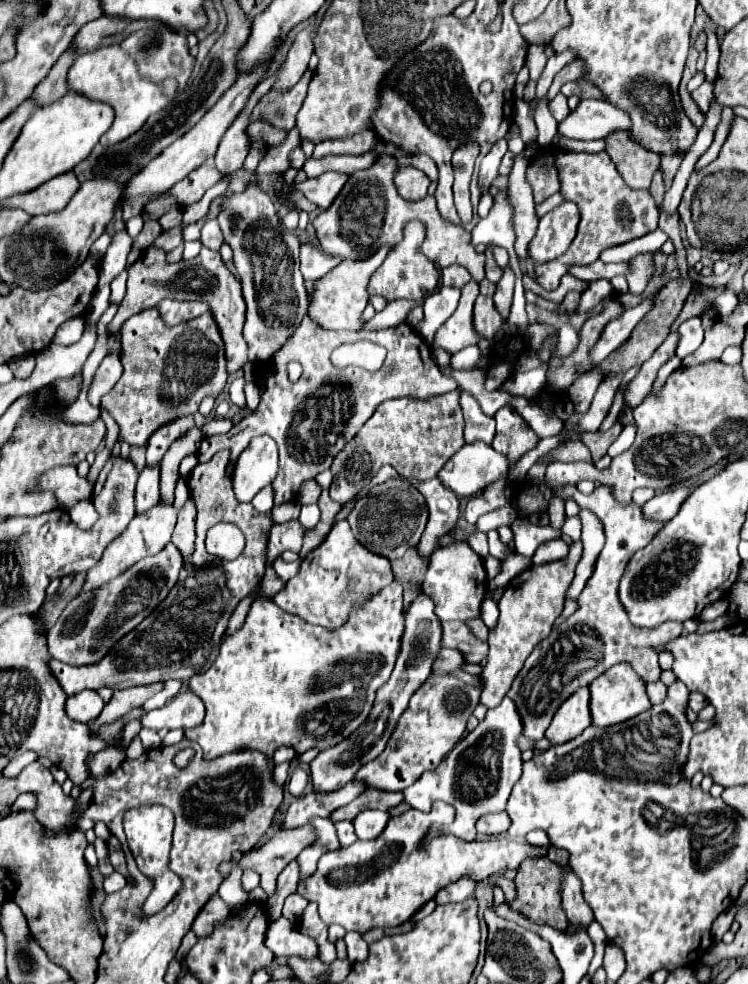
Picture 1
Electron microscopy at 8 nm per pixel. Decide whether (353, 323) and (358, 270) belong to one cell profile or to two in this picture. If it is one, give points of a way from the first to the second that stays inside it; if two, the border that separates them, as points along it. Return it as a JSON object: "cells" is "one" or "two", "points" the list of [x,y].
{"cells":"one","points":[[347,295]]}

